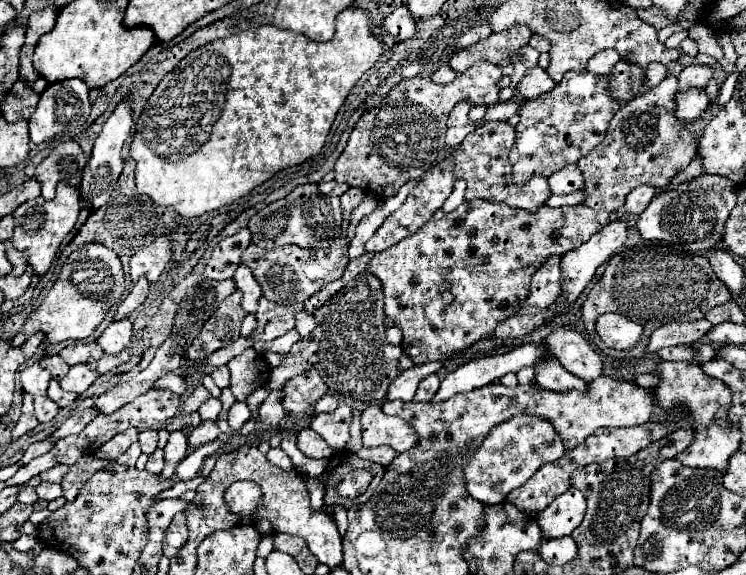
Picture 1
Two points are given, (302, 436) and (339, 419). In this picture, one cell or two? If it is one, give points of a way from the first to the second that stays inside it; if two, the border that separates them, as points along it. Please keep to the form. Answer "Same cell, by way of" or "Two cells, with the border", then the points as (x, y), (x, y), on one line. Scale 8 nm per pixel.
Two cells, with the border (310, 426), (313, 431), (321, 435), (329, 444), (334, 454)

